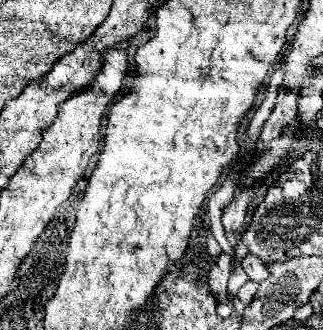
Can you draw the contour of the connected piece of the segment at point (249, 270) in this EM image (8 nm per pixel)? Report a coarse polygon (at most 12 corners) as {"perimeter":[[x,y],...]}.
{"perimeter":[[251,253],[241,259],[243,271],[253,281],[269,275],[267,265]]}

